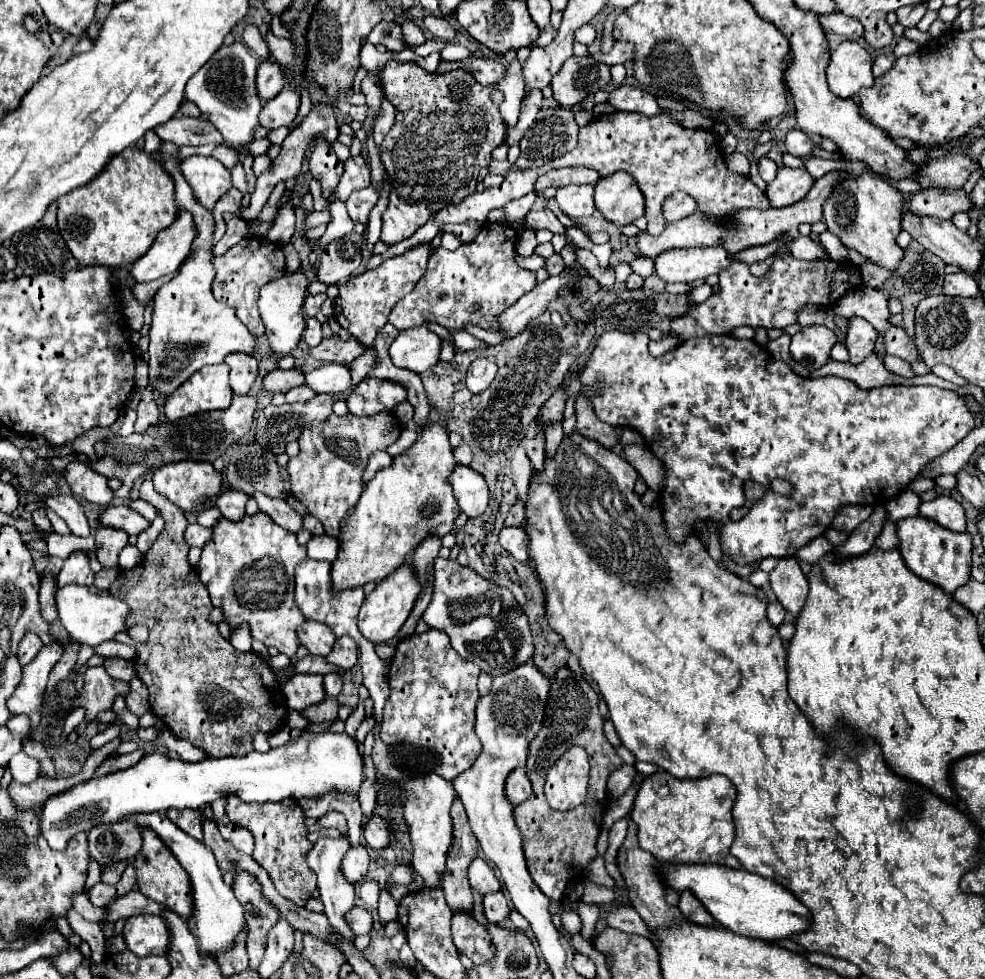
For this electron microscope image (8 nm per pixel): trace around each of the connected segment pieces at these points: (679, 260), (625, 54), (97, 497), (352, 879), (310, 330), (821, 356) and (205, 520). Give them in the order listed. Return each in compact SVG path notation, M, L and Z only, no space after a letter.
M723 247L667 249L655 257L655 273L665 283L703 281L723 267L729 267L731 255Z
M615 41L613 49L611 49L607 55L603 55L603 53L593 53L593 57L595 57L597 61L609 63L609 65L633 61L633 55L635 55L635 45L629 43L629 41Z
M75 461L75 463L67 465L67 483L75 495L79 495L91 503L109 505L113 499L113 491L107 483L107 477L95 473L85 463Z
M365 847L349 849L341 861L341 875L351 883L357 885L365 879L369 867L369 851Z
M307 319L307 327L305 327L305 343L309 347L315 347L319 345L323 339L321 335L321 323L317 319Z
M823 325L803 327L791 339L791 357L807 369L819 369L829 359L835 341L837 335Z
M211 507L211 509L201 511L201 515L199 515L197 523L199 523L199 525L203 525L203 527L213 527L213 525L215 525L215 521L217 521L219 517L221 517L219 509L217 509L217 507Z

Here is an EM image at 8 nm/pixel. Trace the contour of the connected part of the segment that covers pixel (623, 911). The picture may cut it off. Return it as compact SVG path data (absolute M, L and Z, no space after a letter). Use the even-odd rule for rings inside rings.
M621 907L621 909L615 909L611 913L607 913L605 917L607 925L623 931L623 933L633 933L633 935L643 935L647 939L651 939L651 931L647 929L645 921L639 917L639 913L633 909L633 907Z

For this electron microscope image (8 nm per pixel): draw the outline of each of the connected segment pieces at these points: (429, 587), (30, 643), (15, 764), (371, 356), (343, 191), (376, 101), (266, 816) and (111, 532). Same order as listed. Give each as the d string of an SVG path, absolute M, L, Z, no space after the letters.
M429 535L427 541L421 541L413 551L411 565L421 581L421 587L423 587L421 593L431 595L433 591L433 561L439 555L439 549L441 549L441 539L435 535Z
M25 633L23 639L19 641L19 663L21 663L21 665L27 665L29 661L33 661L41 647L43 647L43 643L41 643L39 635L35 635L35 633Z
M23 751L17 753L11 761L9 761L9 767L11 767L11 773L13 773L13 779L17 783L23 783L23 785L29 785L33 783L37 777L39 777L39 761L25 755Z
M365 349L363 355L359 355L351 365L349 365L349 371L351 371L351 389L355 389L355 385L359 381L363 381L365 377L371 375L373 367L377 365L377 353L373 349Z
M349 157L345 161L345 171L341 175L339 185L335 187L335 191L331 191L327 203L335 203L335 201L347 201L347 197L351 195L351 191L355 189L363 189L369 187L369 169L365 167L363 157Z
M367 75L363 79L363 83L361 83L361 93L367 97L367 107L373 111L373 115L377 115L379 113L379 107L381 107L381 99L383 99L379 77Z
M227 797L227 815L237 825L243 825L249 829L255 837L255 849L253 859L269 873L275 889L289 901L293 901L297 907L305 907L307 899L311 897L313 889L317 887L315 873L307 865L305 855L311 849L311 841L307 839L307 825L305 825L305 813L297 805L297 801L281 801L281 803L245 803L239 801L239 797Z
M99 527L95 533L97 539L97 561L103 567L117 567L117 555L127 545L129 535L113 527Z

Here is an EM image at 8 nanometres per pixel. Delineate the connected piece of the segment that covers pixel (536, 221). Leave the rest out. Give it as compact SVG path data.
M549 209L529 211L525 217L525 225L521 229L547 229L553 235L565 235L567 233L567 227Z

